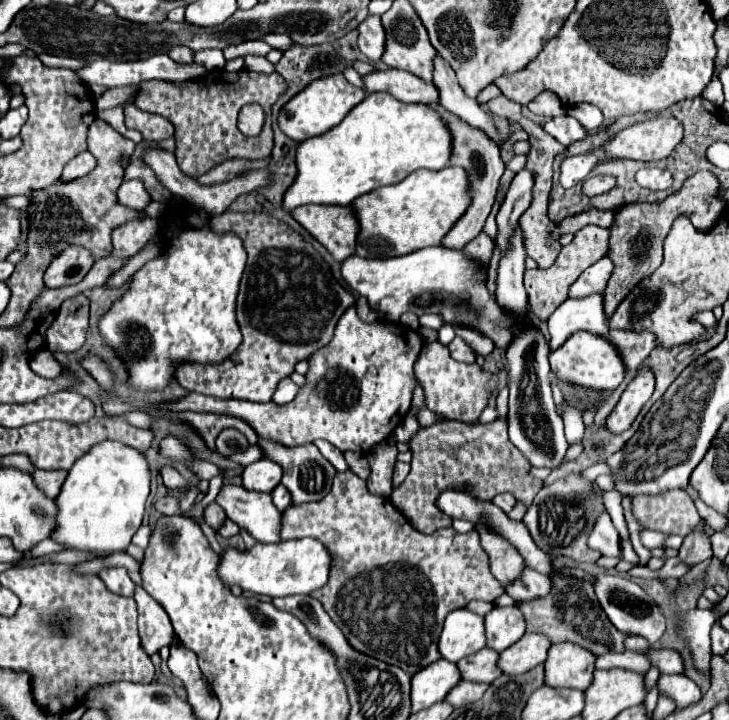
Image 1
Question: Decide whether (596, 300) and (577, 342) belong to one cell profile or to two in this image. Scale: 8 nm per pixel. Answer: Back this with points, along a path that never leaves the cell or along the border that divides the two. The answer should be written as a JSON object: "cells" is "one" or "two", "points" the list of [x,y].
{"cells":"two","points":[[551,350],[558,349],[572,333],[577,333],[578,331],[587,331],[596,333],[599,336],[607,336]]}

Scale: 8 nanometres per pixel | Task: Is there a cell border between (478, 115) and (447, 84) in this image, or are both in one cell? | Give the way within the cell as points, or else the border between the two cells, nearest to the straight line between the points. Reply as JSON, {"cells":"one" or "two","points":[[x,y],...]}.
{"cells":"one","points":[[457,104]]}

